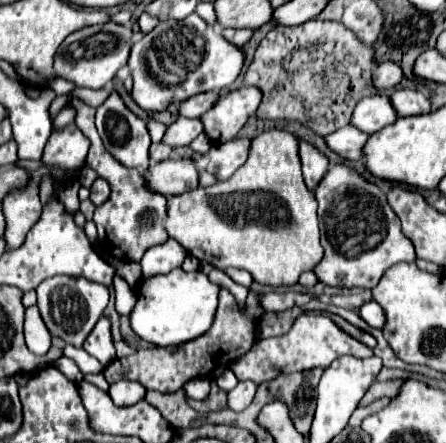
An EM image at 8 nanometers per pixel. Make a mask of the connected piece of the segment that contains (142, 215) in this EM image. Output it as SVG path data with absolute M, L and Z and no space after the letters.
M72 98L70 104L76 108L74 124L92 142L86 164L92 170L96 170L98 176L106 178L110 182L110 188L112 188L110 198L94 210L94 222L96 222L96 228L98 228L98 242L116 260L140 262L148 248L152 248L156 244L164 244L168 240L168 234L166 234L166 228L164 228L168 202L162 194L154 194L154 192L146 190L144 178L138 170L122 166L114 156L110 156L106 152L106 148L104 148L104 144L102 144L102 140L96 132L96 126L94 126L94 108L86 106L78 98Z

